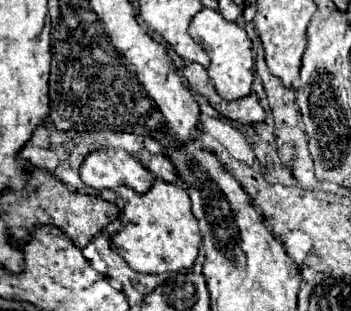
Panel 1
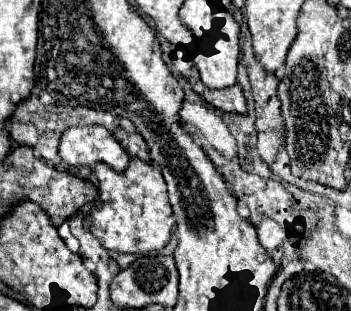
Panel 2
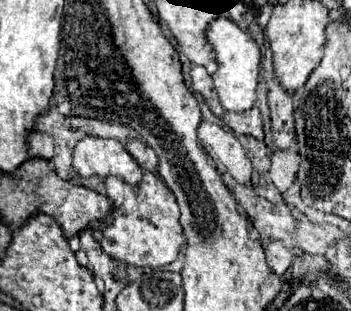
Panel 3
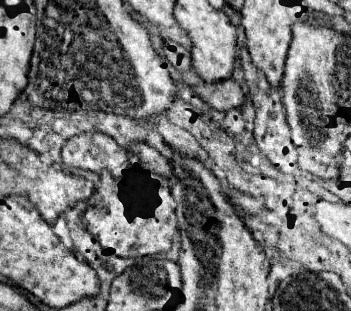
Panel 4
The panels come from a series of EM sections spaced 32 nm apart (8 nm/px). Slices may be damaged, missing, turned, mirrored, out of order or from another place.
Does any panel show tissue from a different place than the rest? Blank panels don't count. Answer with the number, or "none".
none

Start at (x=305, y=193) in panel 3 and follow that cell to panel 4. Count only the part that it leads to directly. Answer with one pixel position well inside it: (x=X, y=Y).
(x=321, y=96)

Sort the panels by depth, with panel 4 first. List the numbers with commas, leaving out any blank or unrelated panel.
4, 1, 2, 3

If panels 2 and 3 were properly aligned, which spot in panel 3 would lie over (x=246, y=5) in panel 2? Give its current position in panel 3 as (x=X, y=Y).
(x=268, y=28)

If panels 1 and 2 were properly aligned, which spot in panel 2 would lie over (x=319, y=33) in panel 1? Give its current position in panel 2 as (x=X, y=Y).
(x=306, y=26)

